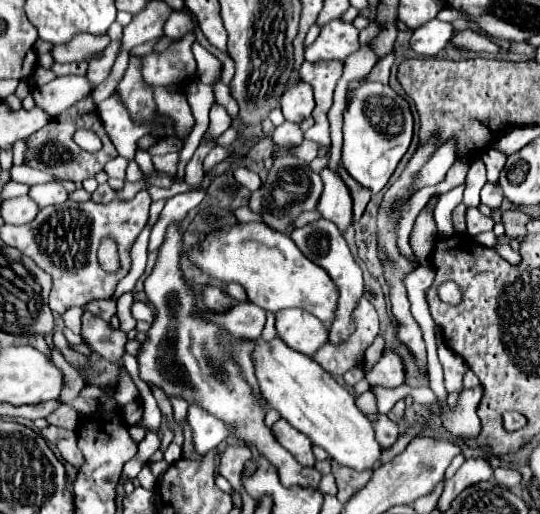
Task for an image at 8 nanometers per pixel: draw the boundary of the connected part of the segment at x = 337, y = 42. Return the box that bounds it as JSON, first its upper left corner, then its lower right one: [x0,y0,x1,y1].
[305,18,357,60]

